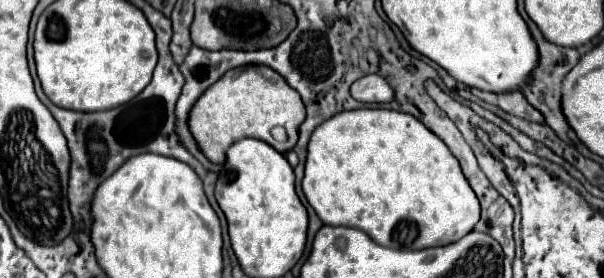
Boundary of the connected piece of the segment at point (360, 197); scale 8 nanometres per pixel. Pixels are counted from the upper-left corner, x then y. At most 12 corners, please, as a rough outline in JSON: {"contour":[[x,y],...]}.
{"contour":[[361,108],[309,140],[323,224],[453,244],[481,204],[419,120]]}

